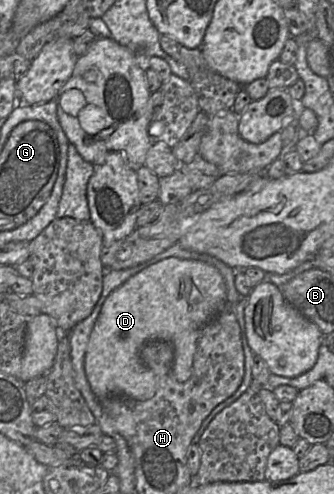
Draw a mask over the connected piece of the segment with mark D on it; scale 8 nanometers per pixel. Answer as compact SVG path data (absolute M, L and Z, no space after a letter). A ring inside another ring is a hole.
M170 257L131 276L106 298L90 334L85 370L92 392L99 400L110 396L123 396L137 401L151 399L157 391L157 379L139 355L142 346L150 340L167 341L173 346L174 377L178 382L186 382L192 375L194 355L203 328L227 307L227 288L221 273L215 266L203 261ZM193 286L201 293L202 300L191 305L189 296Z

